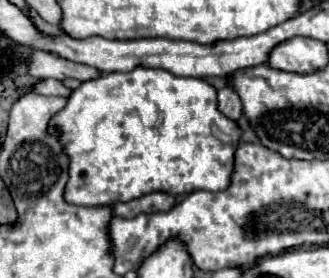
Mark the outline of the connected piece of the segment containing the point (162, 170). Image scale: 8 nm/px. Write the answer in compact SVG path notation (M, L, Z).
M136 66L130 72L106 72L98 78L92 78L92 80L84 82L80 88L76 88L70 94L66 108L52 118L50 128L54 128L54 126L60 126L60 130L62 130L60 142L64 146L66 154L70 156L70 180L66 184L64 198L66 198L66 202L76 204L76 206L112 206L116 202L128 202L128 200L138 198L140 194L150 194L150 192L168 192L172 196L190 194L194 190L222 192L232 182L234 152L236 152L236 148L240 144L240 138L242 138L242 128L238 126L238 122L228 120L228 116L224 116L220 112L218 100L216 100L216 88L212 84L208 84L202 78L182 78L182 76L174 76L168 70L146 68L146 66Z

